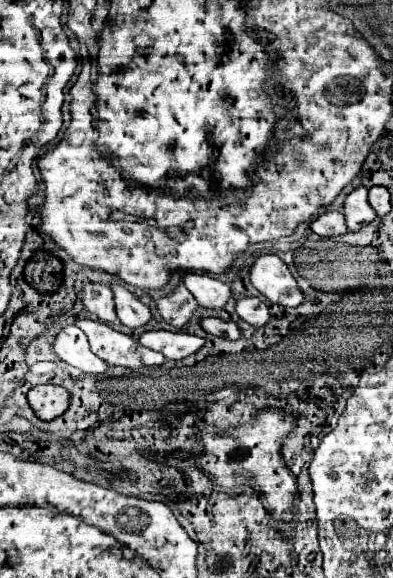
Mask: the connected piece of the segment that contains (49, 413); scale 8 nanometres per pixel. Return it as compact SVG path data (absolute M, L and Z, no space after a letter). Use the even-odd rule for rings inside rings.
M41 384L29 390L29 406L41 420L53 420L61 416L71 402L71 394L63 386Z

